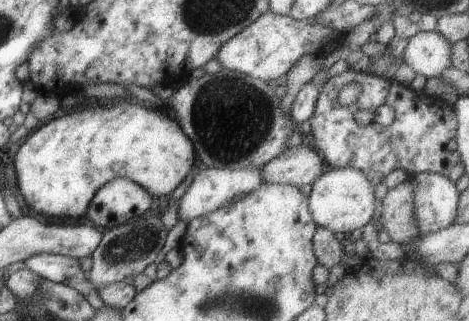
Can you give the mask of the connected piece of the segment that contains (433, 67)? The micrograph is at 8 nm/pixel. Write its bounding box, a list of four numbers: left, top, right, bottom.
[403,31,451,76]

